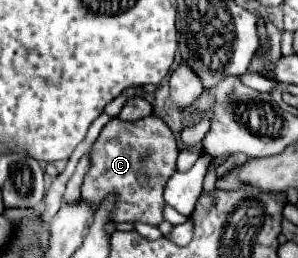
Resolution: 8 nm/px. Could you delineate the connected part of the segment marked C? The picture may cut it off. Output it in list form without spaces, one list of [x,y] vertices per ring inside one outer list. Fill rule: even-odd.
[[[156,114],[134,122],[110,118],[90,150],[90,170],[82,184],[82,198],[96,210],[100,200],[108,194],[116,194],[118,202],[112,212],[114,222],[144,222],[158,226],[164,222],[164,186],[176,172],[178,154],[180,150],[172,130]]]

